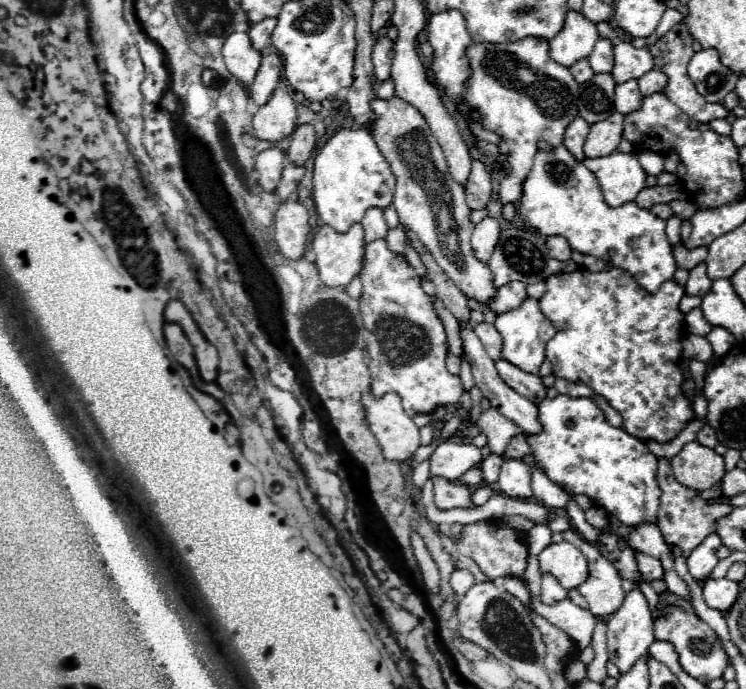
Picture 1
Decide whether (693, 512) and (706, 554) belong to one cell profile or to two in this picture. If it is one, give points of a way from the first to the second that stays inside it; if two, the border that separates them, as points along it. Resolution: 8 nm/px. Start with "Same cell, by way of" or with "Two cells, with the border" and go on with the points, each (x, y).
Two cells, with the border (687, 557), (698, 544), (702, 543), (702, 540), (708, 534), (716, 533)

